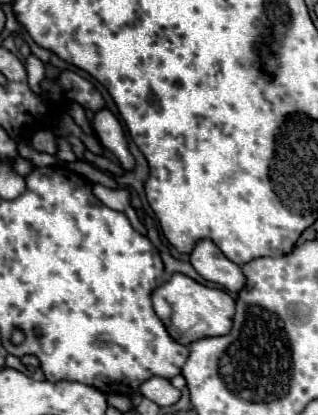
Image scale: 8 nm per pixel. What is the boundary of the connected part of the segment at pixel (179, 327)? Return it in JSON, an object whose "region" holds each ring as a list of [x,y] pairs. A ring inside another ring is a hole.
{"region":[[[173,274],[167,282],[163,282],[151,292],[151,298],[155,312],[163,320],[169,336],[183,346],[209,336],[225,336],[233,326],[235,314],[233,296],[219,288],[207,288],[185,274]]]}

